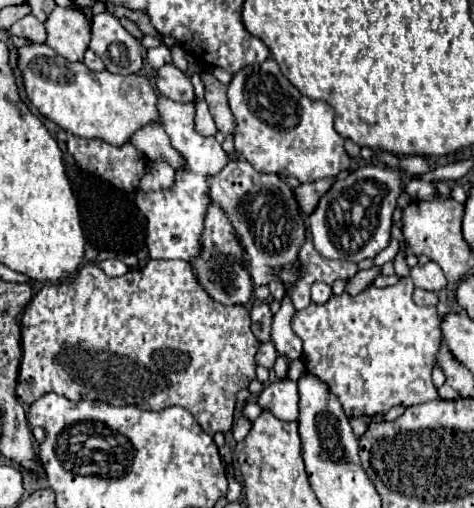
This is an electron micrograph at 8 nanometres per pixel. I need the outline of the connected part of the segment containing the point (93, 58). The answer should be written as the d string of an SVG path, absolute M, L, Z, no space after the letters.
M87 50L87 52L85 52L85 56L83 56L83 64L85 64L89 70L97 70L97 72L105 70L105 66L101 64L101 58L99 58L93 50Z

